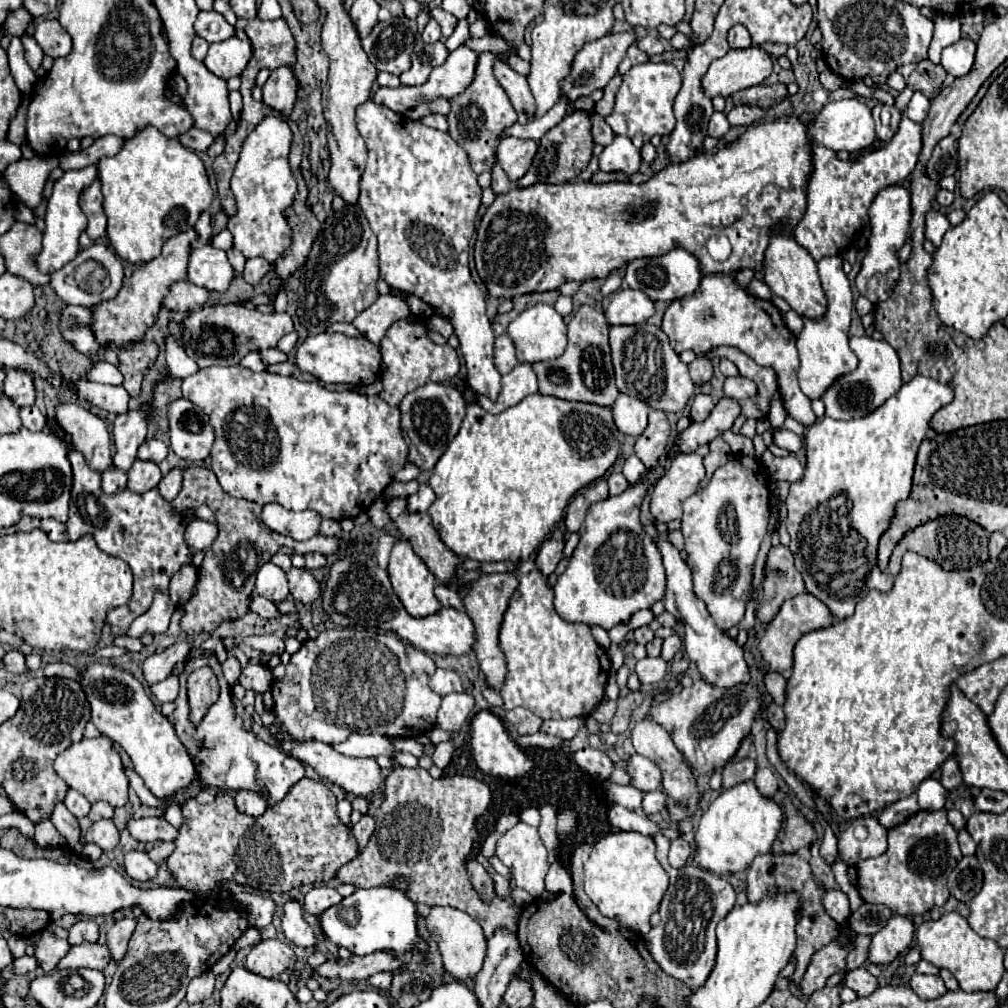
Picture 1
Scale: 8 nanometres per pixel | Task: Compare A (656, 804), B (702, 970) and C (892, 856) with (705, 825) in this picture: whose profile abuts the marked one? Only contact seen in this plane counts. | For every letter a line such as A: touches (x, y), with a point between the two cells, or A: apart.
A: apart
B: touches (707, 868)
C: apart

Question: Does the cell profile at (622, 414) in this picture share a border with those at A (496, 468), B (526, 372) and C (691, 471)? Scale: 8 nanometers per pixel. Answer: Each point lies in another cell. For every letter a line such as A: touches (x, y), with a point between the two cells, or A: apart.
A: touches (614, 422)
B: apart
C: apart

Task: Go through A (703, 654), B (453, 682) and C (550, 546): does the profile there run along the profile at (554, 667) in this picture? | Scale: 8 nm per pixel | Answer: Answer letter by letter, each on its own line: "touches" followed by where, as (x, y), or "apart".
A: apart
B: apart
C: touches (541, 573)

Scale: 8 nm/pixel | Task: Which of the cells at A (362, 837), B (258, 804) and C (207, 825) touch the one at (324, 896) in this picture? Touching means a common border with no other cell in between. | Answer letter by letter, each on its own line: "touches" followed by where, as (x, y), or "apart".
A: apart
B: apart
C: touches (316, 883)

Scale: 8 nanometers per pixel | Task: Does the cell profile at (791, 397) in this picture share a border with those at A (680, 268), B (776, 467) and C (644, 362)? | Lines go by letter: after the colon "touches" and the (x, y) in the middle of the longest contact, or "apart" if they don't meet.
A: touches (694, 291)
B: apart
C: touches (668, 340)

